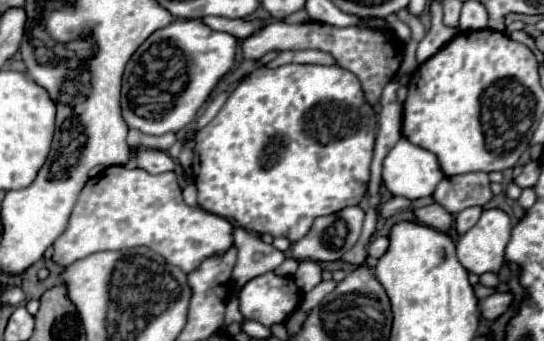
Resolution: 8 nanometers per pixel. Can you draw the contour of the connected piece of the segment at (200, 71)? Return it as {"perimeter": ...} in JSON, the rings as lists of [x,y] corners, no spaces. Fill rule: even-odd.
{"perimeter":[[[176,18],[152,32],[126,64],[122,80],[122,116],[130,128],[162,136],[188,126],[218,80],[234,66],[236,36],[216,32],[202,18]]]}

